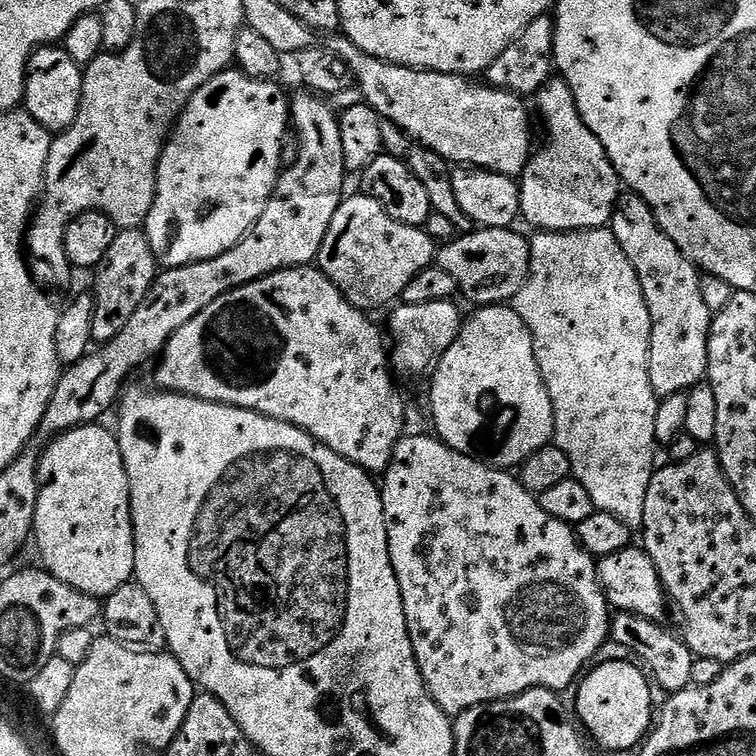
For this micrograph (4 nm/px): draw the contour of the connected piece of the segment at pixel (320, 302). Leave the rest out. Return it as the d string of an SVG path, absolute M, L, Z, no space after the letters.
M316 266L303 268L283 268L280 272L270 274L266 278L258 278L246 286L238 286L222 298L214 298L202 314L190 318L182 330L178 330L170 338L162 355L159 357L156 368L156 380L161 389L166 392L177 392L179 396L192 396L195 400L209 400L215 404L228 404L231 408L245 408L251 412L257 412L263 416L269 416L275 420L281 420L287 424L298 426L304 432L308 432L319 444L325 444L334 454L354 462L359 468L366 469L369 474L383 474L388 468L394 454L394 446L400 437L405 435L404 428L404 400L392 381L393 369L390 367L390 352L386 347L386 336L367 320L361 309L354 307L346 297L326 278L326 274Z

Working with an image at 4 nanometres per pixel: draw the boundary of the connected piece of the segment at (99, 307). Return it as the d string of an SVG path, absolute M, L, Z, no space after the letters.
M120 228L106 258L94 270L94 330L93 341L97 345L110 342L130 322L134 310L142 306L152 283L156 281L158 265L156 255L148 241L147 231L140 228Z

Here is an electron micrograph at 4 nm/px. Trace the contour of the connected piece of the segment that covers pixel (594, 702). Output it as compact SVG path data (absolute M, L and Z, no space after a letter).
M611 660L608 668L593 667L579 681L575 689L576 712L593 741L596 739L612 752L624 752L627 748L635 749L647 737L654 724L654 713L648 709L648 692L652 688L644 688L646 681L632 672L632 664L624 668L624 661L618 660Z

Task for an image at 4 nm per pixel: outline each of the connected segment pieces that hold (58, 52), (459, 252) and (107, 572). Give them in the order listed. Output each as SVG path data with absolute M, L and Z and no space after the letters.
M62 46L37 48L28 60L28 69L24 75L23 111L29 112L50 133L66 131L78 118L84 89L84 68L66 54Z
M477 227L473 231L457 235L455 240L439 245L435 267L446 270L446 274L453 276L459 295L468 296L472 306L507 305L515 301L530 270L529 237L516 231L515 227Z
M103 423L84 424L81 428L69 428L51 441L52 444L40 456L38 469L38 502L34 510L32 536L40 551L39 563L54 578L74 586L82 594L107 598L123 584L135 577L134 530L132 529L132 499L126 466L122 462L122 450L115 431L103 428Z

